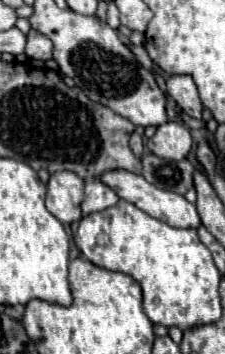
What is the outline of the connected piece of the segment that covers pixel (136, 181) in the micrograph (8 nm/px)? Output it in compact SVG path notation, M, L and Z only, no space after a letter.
M111 169L111 171L105 171L97 177L101 183L109 185L121 199L133 203L135 207L139 207L141 211L149 213L151 217L155 219L161 219L161 221L167 221L169 225L173 227L197 227L201 221L199 221L199 215L197 215L197 209L195 205L191 205L183 195L177 195L177 193L169 193L165 189L157 189L155 185L151 185L149 181L145 181L141 175L137 173L131 173L131 171L123 171L123 169Z

